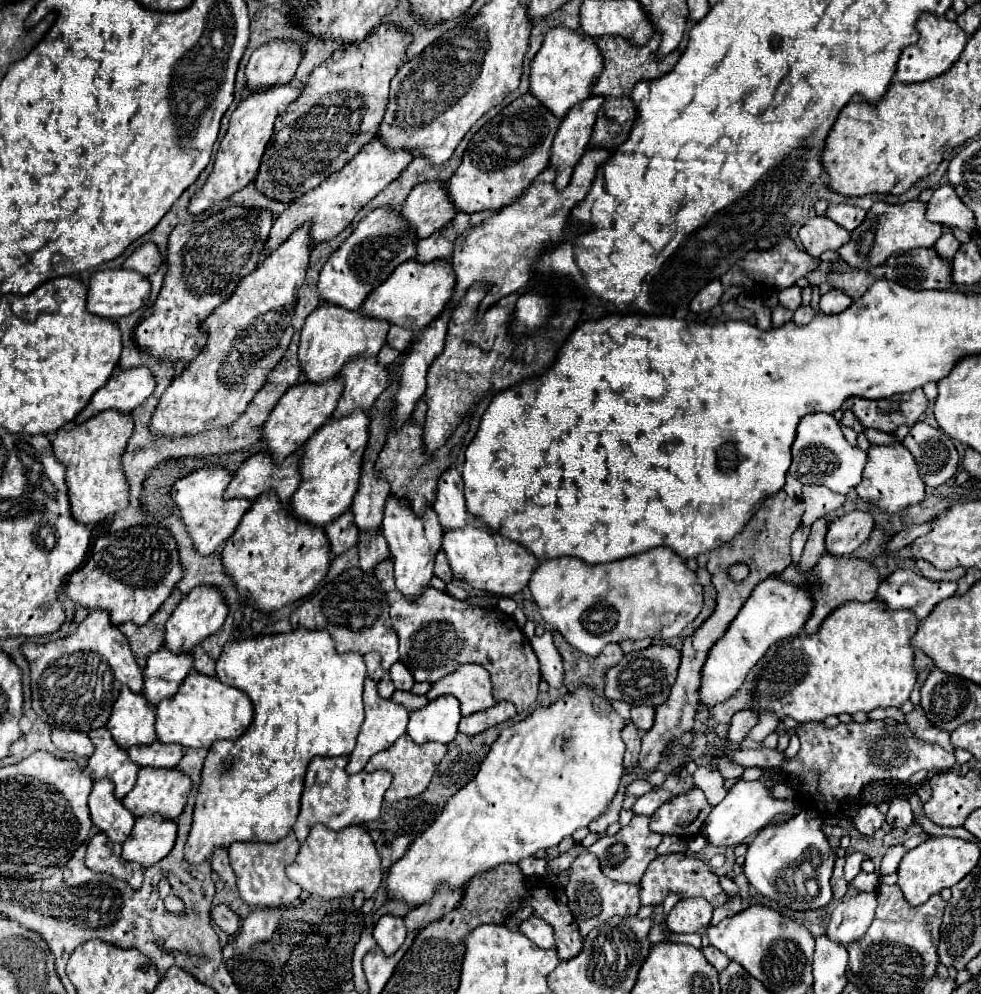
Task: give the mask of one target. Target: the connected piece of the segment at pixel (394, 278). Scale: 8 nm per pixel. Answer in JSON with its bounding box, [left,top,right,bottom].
[361,261,455,333]

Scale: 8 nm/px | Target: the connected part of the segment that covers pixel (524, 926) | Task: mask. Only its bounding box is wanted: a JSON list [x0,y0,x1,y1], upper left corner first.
[521,917,557,949]

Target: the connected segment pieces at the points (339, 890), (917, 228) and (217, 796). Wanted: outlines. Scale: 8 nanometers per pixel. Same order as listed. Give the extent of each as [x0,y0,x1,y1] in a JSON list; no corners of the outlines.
[[287,825,383,901],[837,201,943,269],[185,629,363,865]]

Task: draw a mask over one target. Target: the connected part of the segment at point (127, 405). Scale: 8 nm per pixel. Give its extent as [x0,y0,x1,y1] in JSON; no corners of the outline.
[73,367,155,423]

